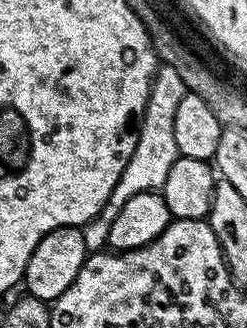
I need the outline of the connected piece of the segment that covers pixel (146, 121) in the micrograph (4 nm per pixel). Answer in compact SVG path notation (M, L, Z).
M161 63L157 67L156 76L152 79L152 89L146 102L146 110L138 125L134 154L130 158L126 170L122 170L122 178L118 178L118 186L114 186L106 206L102 206L102 210L94 219L83 225L84 241L90 250L100 250L107 245L110 222L114 222L118 210L122 210L122 206L126 206L128 199L134 198L134 194L163 189L166 174L170 174L170 166L174 166L177 156L180 155L178 142L174 142L174 114L188 91L182 82L182 77L178 75L178 70L174 70L174 66Z

